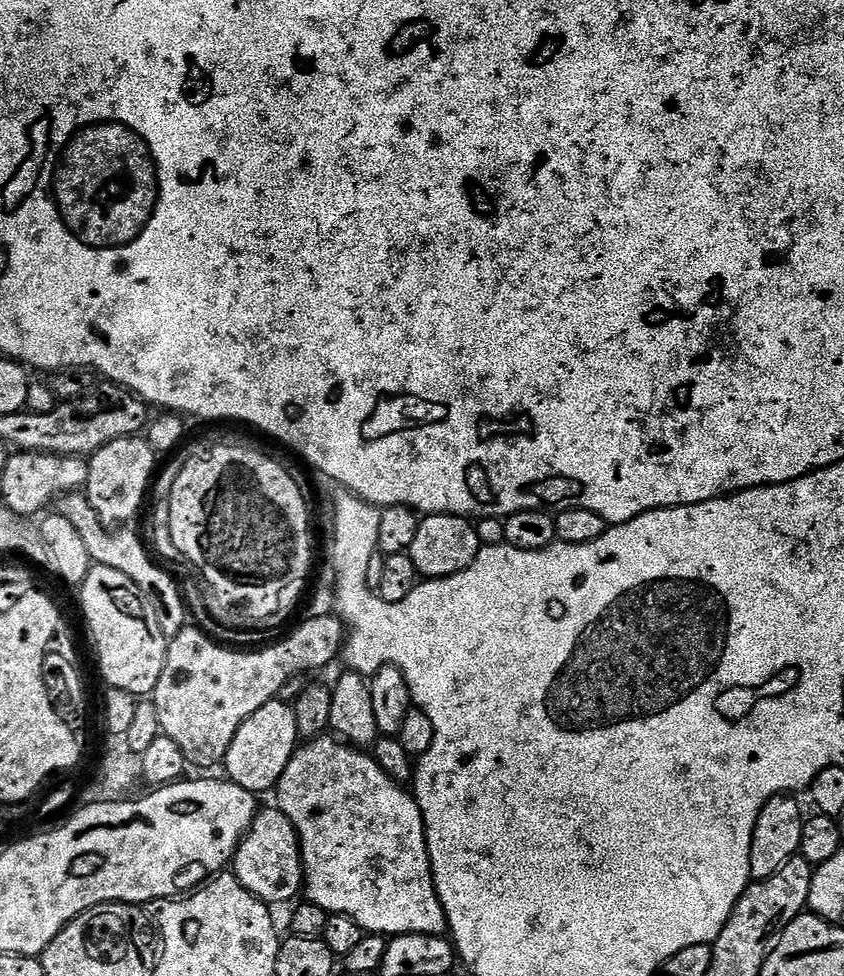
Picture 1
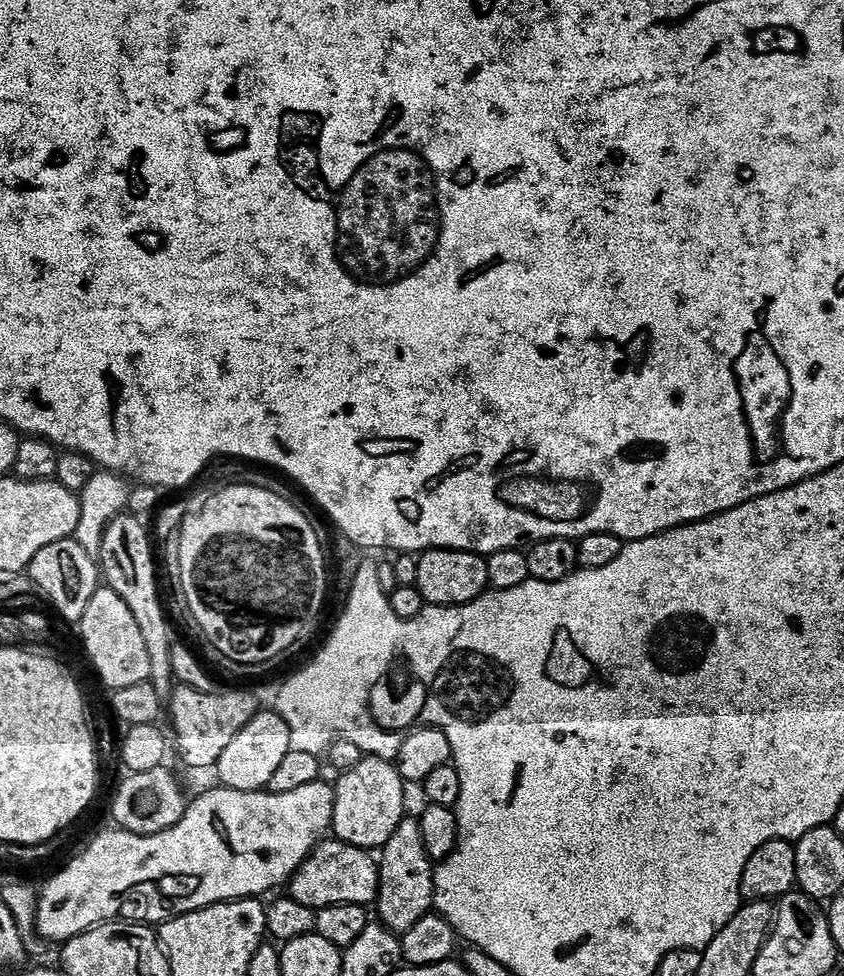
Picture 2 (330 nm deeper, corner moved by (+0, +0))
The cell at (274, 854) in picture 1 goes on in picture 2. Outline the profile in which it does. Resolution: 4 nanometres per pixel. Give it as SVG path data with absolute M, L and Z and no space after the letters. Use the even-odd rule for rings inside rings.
M324 838L304 859L304 865L296 871L286 892L294 902L302 902L302 906L317 910L339 904L372 906L380 896L380 865L369 849L350 846L335 838Z

